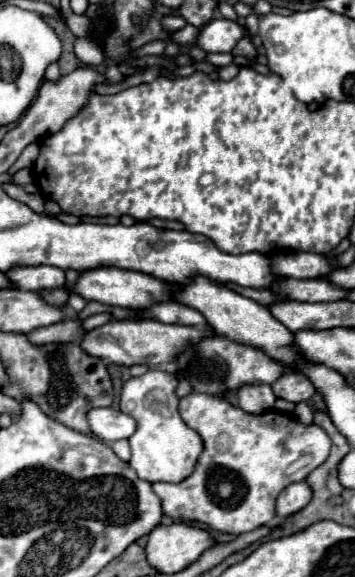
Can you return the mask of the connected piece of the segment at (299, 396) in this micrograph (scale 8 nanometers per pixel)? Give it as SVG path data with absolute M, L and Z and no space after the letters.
M294 372L294 374L286 374L282 378L278 378L274 384L272 384L272 390L278 398L284 398L288 402L306 402L310 400L314 394L316 394L316 388L312 388L312 382L300 374L300 372Z

